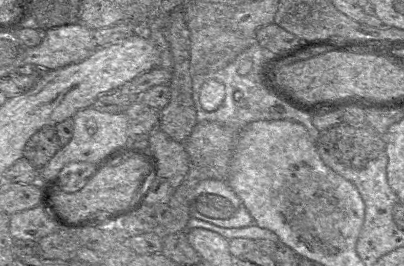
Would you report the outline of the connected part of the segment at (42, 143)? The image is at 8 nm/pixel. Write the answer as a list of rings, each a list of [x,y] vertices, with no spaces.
[[[44,126],[28,140],[23,156],[37,169],[41,169],[60,147],[55,126]]]

